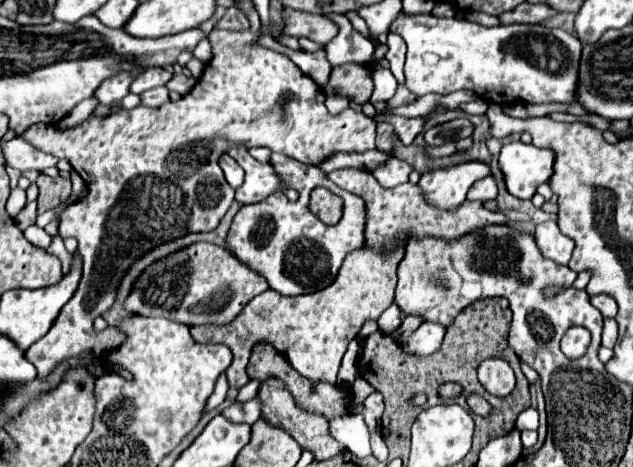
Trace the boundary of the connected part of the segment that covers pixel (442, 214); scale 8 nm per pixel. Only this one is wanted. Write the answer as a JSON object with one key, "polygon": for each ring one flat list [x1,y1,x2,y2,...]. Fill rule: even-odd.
{"polygon":[[337,169,327,173,327,177,339,185,341,189,347,189,355,195,359,195,365,201,367,209,367,221,365,221,365,247,373,251,385,251,391,253,405,245,411,237,435,237,435,239,461,239,469,233,477,233,487,225,507,225,509,219,503,213,493,213,481,207,479,201,465,201,459,211,447,213,441,209,431,209,423,201,423,195,419,193,417,185,403,183,393,189,385,189,377,183,377,179,369,171,361,169]]}

